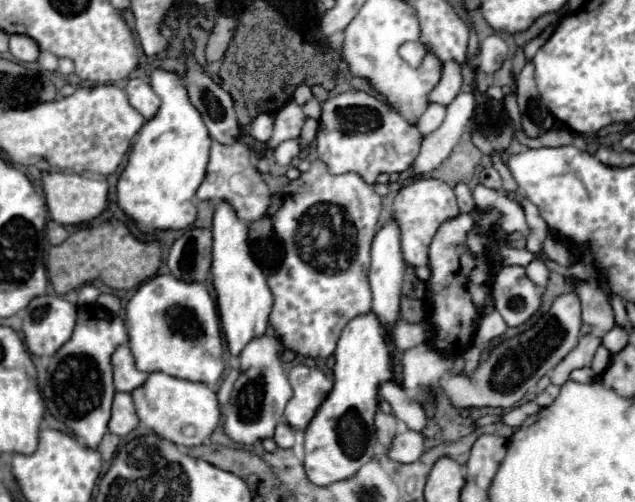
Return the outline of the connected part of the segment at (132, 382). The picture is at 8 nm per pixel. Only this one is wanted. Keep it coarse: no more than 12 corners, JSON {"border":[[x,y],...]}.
{"border":[[128,345],[112,355],[114,387],[132,393],[148,373],[138,371]]}

